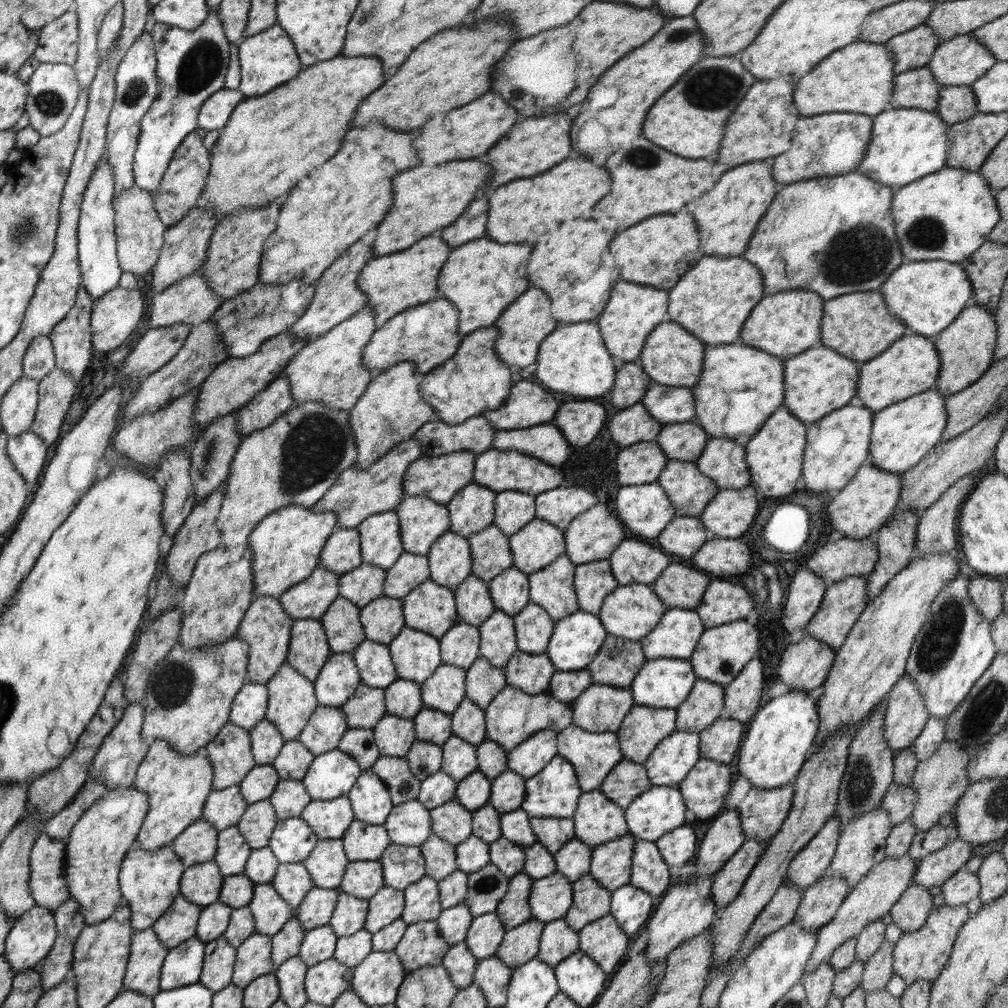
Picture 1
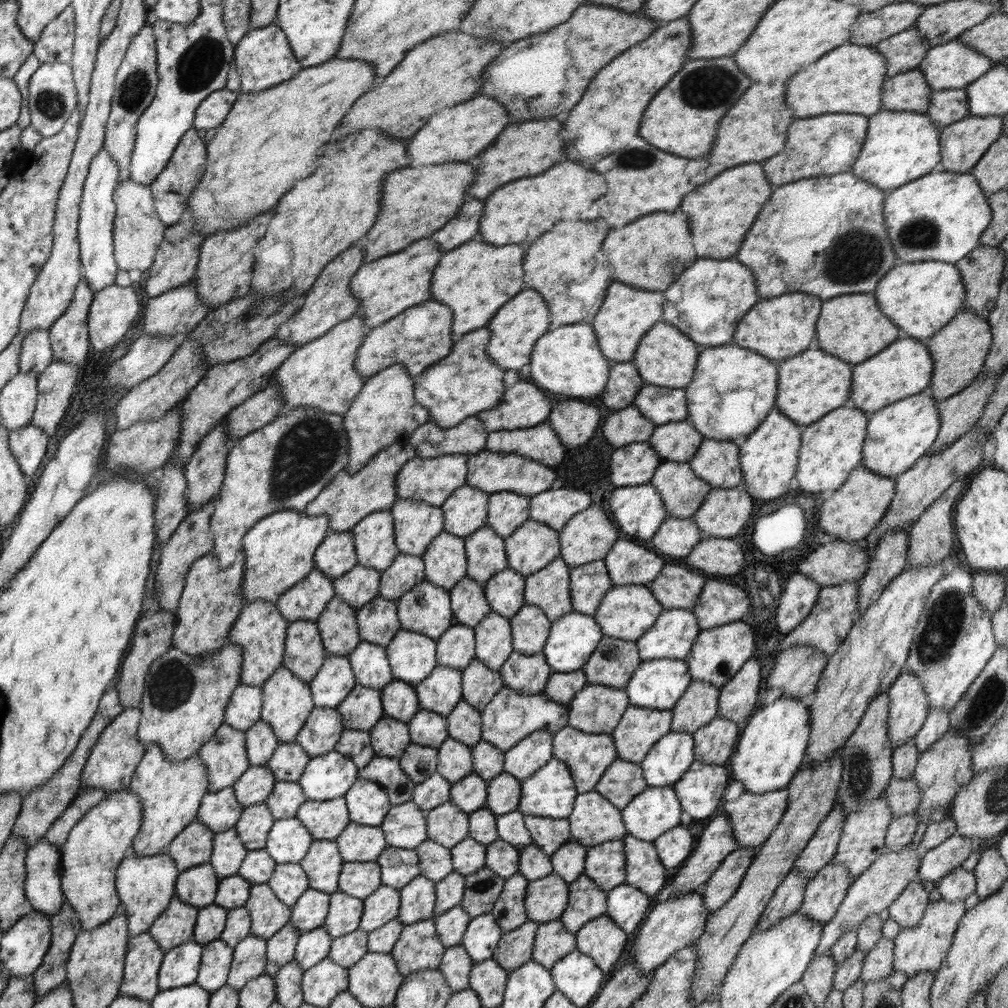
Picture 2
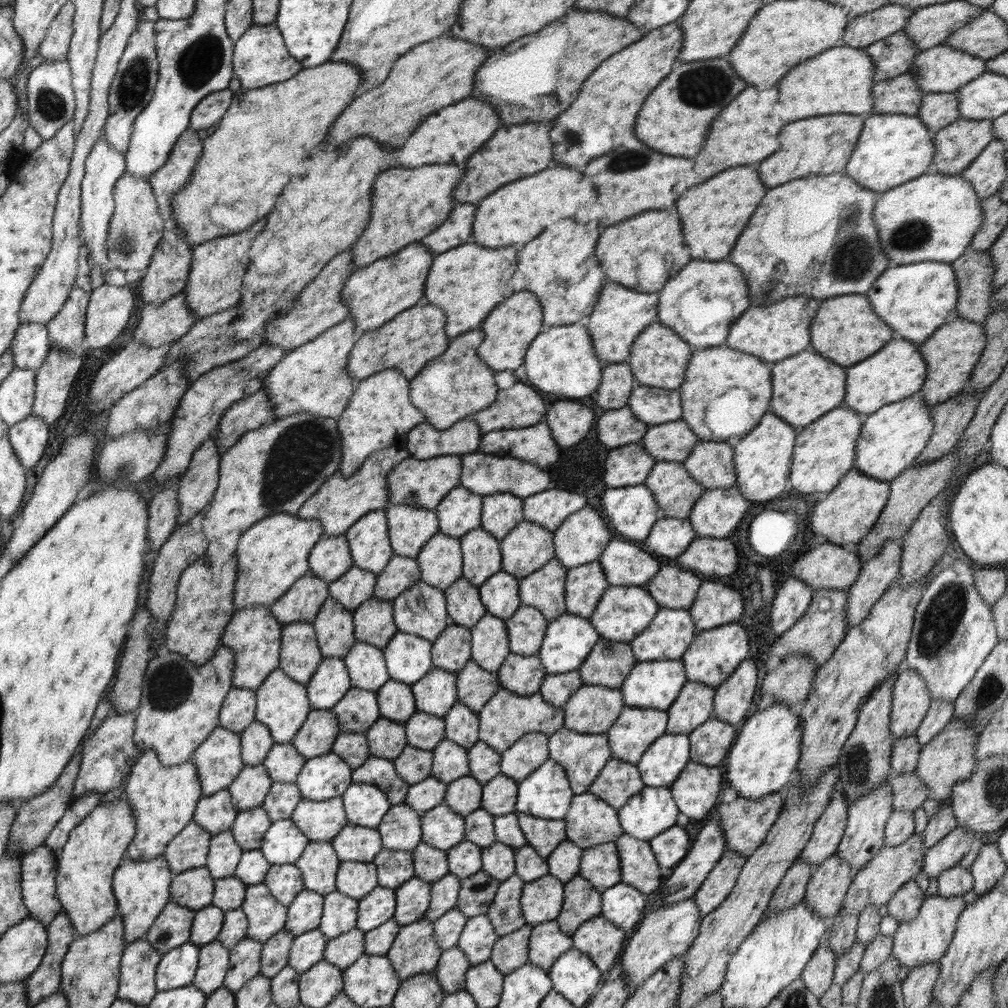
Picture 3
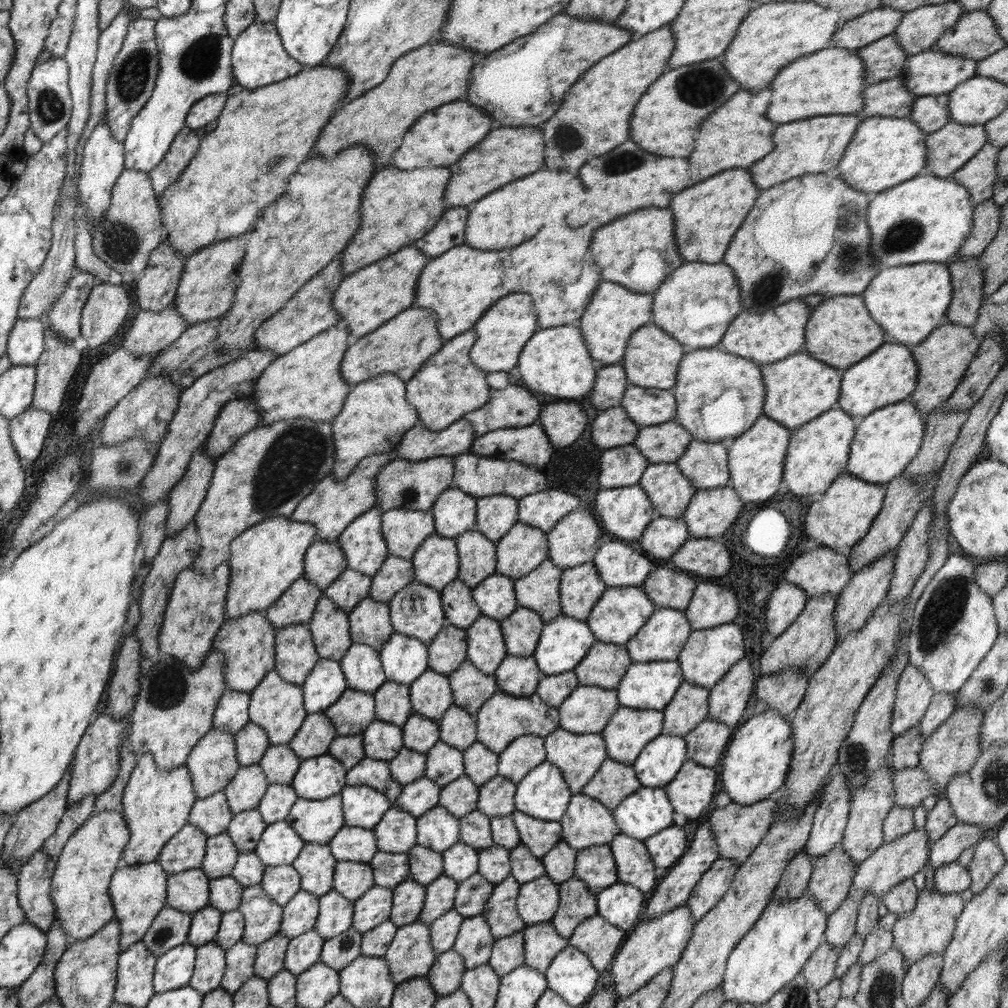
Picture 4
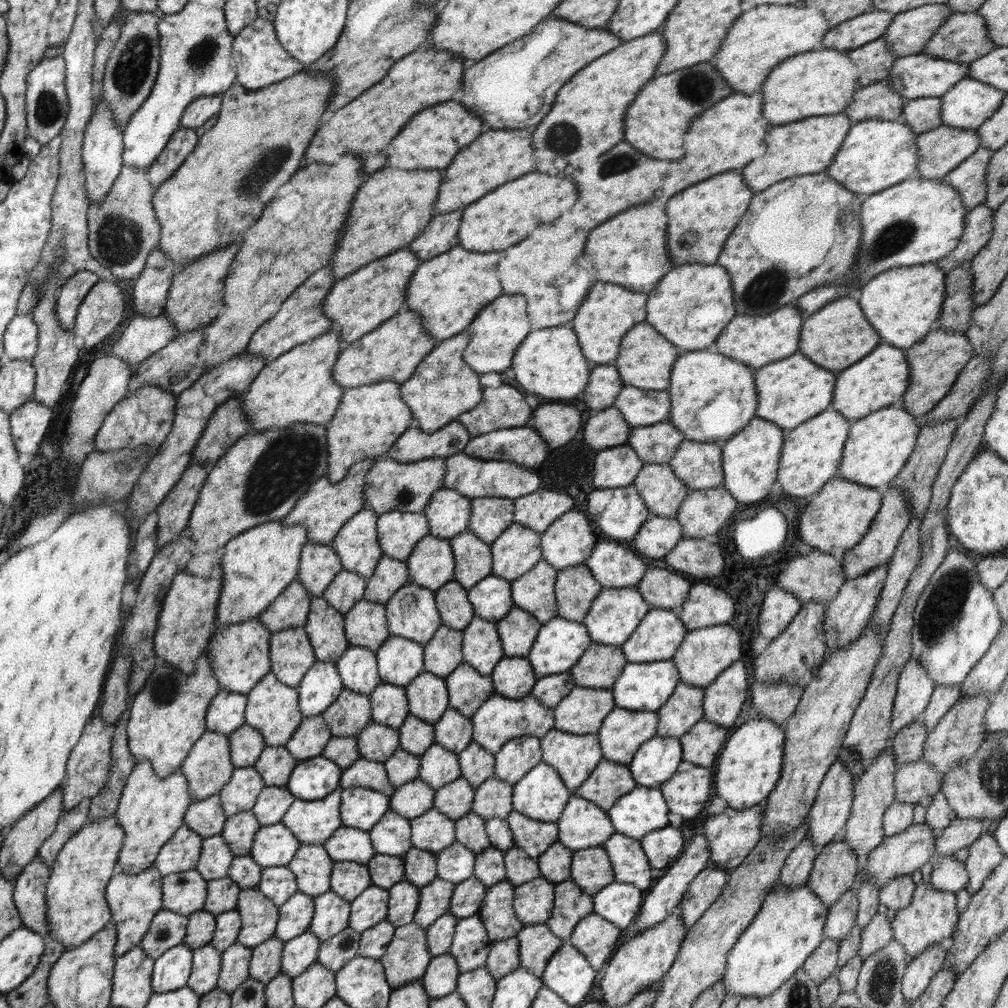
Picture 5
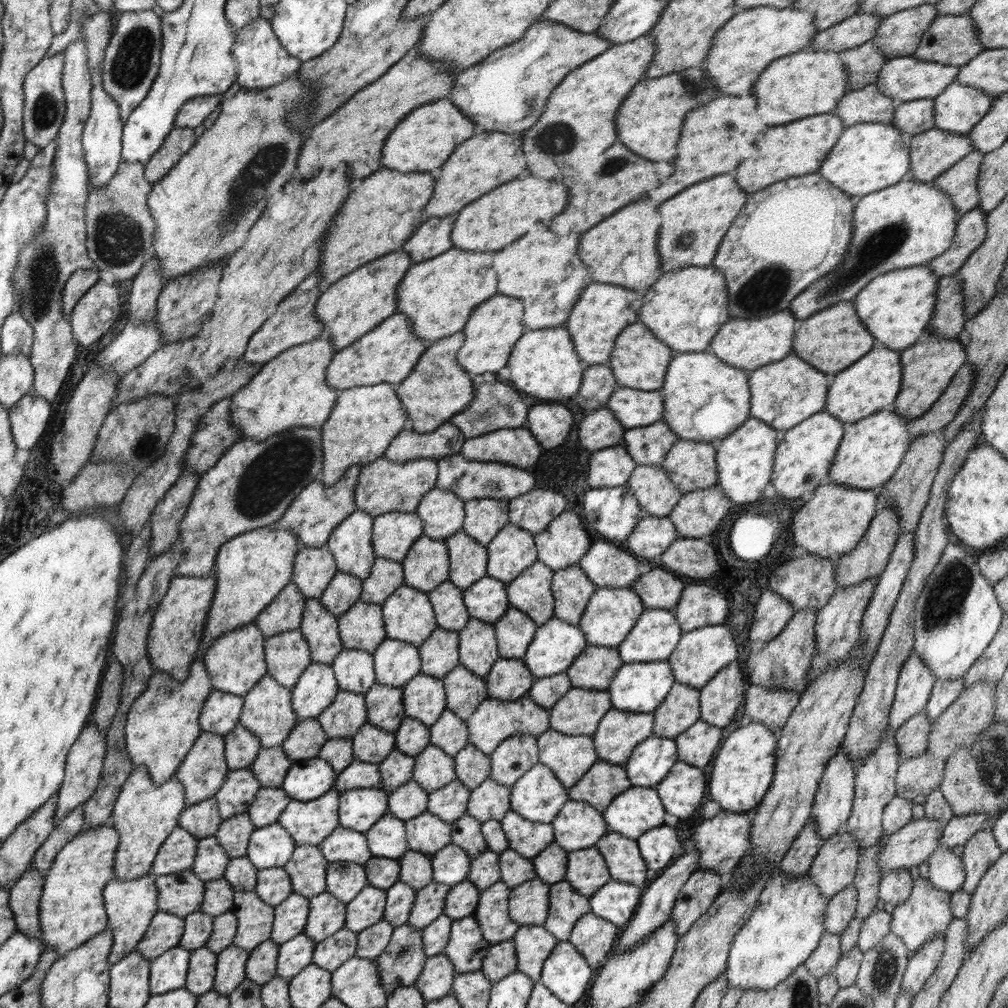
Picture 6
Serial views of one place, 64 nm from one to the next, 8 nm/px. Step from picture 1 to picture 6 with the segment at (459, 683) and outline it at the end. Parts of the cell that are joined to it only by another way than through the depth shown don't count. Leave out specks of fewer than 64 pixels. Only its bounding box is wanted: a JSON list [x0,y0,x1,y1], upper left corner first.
[402,672,446,727]

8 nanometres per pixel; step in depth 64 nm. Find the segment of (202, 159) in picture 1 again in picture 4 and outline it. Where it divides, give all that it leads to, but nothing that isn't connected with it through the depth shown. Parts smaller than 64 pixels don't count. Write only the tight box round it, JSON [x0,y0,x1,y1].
[147,127,200,198]

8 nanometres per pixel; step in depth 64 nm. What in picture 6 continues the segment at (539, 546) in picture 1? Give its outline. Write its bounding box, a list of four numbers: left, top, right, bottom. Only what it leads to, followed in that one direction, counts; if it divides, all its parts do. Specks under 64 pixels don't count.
[486,523,538,584]

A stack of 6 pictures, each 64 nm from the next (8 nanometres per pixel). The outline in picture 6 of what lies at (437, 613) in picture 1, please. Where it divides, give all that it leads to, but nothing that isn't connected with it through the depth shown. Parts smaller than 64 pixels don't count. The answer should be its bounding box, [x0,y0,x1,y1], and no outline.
[381,585,439,647]

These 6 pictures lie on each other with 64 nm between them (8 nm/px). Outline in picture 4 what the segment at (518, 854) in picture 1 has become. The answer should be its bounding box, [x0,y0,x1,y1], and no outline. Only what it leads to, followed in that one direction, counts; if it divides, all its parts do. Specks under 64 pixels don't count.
[478,843,510,884]

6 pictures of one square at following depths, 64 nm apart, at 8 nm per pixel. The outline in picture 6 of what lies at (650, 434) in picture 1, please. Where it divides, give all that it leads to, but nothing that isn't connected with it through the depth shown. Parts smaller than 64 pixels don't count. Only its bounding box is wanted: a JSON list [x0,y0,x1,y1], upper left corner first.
[577,407,626,452]

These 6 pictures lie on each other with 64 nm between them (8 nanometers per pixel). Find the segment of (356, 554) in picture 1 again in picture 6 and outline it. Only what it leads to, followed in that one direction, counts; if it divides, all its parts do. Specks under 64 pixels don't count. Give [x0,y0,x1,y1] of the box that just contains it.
[291,548,339,599]

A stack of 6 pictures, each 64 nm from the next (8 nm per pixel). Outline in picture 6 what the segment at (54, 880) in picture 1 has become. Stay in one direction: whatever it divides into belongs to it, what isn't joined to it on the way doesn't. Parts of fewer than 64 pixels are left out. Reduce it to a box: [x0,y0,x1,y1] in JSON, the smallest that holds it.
[8,865,45,939]

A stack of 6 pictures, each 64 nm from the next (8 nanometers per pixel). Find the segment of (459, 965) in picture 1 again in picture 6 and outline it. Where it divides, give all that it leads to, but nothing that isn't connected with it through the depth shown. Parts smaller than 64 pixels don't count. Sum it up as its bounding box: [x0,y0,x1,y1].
[414,953,455,1002]

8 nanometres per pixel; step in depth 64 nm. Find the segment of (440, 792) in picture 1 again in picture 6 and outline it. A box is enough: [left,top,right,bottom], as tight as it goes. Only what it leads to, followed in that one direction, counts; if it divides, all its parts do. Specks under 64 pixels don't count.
[387,779,428,821]

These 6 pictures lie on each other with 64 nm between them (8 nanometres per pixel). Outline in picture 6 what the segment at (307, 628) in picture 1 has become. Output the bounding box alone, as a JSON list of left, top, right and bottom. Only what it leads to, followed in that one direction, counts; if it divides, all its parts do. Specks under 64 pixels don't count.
[264,628,312,690]

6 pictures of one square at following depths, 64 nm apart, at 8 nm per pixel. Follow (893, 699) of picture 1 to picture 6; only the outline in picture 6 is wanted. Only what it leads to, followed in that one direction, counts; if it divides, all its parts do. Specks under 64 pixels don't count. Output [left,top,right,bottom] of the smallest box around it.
[889,652,935,731]

